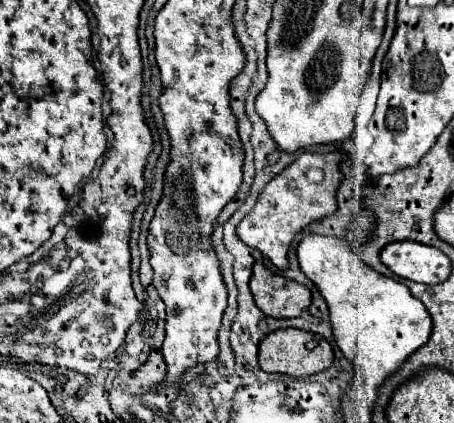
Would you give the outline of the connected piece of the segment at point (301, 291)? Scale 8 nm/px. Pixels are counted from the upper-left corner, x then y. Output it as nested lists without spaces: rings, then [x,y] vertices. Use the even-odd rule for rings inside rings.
[[[261,261],[253,265],[249,287],[257,307],[269,317],[299,317],[311,305],[311,291],[305,285],[271,273]]]

